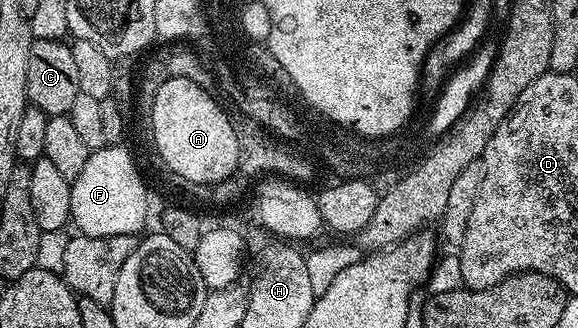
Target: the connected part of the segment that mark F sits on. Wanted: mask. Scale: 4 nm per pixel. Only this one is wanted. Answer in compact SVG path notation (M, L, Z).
M107 145L100 148L98 151L90 152L88 161L84 165L84 173L80 173L78 179L73 180L70 192L72 193L72 213L70 218L72 220L73 226L78 226L77 230L83 235L91 235L92 237L112 237L113 235L132 235L137 236L139 234L138 230L146 223L146 214L150 211L150 203L146 200L146 183L142 180L142 175L138 172L138 167L134 164L134 159L125 151L125 146L122 145Z

